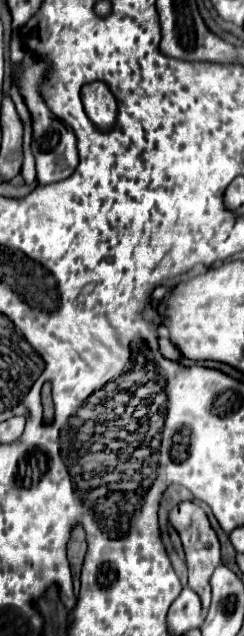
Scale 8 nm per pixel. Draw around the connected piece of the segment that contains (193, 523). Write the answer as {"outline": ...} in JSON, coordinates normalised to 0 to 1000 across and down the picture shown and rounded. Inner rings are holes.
{"outline":[[[746,789],[738,796],[721,796],[697,805],[697,824],[721,830],[721,836],[746,846],[762,887],[770,887],[770,921],[828,940],[828,959],[844,965],[852,953],[861,953],[861,940],[869,940],[861,906],[885,896],[885,890],[902,887],[902,852],[893,852],[893,843],[885,843],[877,830],[861,827],[861,818],[836,808],[836,802],[820,796],[803,796],[803,792],[787,792],[787,789]]]}

